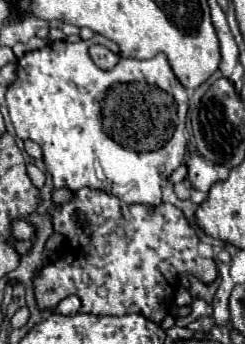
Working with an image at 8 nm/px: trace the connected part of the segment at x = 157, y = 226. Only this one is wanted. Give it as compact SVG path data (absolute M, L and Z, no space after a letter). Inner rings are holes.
M83 188L83 190L77 190L67 204L49 208L47 214L53 220L55 232L61 232L65 236L67 248L65 248L65 254L61 254L61 258L45 264L41 272L33 278L35 302L37 302L37 308L43 312L53 312L63 298L75 294L81 298L81 304L83 304L81 312L111 314L111 316L143 314L147 320L161 324L161 320L167 316L171 304L174 303L179 275L192 274L203 284L211 284L219 274L215 260L199 256L197 252L199 236L195 228L189 224L189 220L183 216L183 212L173 204L161 202L155 208L149 208L143 204L125 204L103 190ZM75 208L81 208L87 214L89 218L87 230L81 230L77 224L73 224Z

